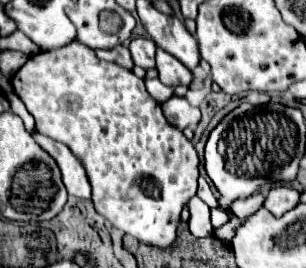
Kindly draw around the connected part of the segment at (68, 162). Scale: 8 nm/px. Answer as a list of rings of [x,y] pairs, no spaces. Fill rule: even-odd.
[[[32,131],[32,137],[58,163],[68,195],[74,195],[74,197],[80,197],[80,199],[90,199],[88,177],[86,177],[80,161],[72,155],[72,151],[64,143],[58,143],[58,141],[54,141],[46,135],[40,135],[38,131]]]

